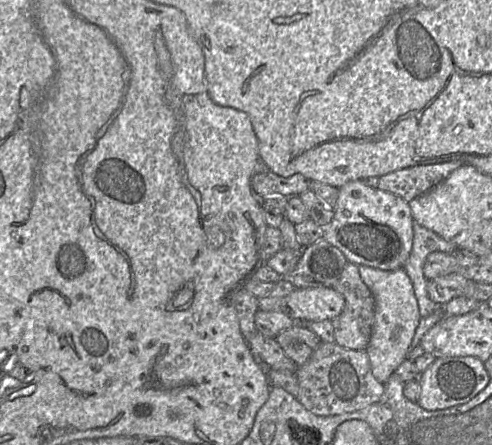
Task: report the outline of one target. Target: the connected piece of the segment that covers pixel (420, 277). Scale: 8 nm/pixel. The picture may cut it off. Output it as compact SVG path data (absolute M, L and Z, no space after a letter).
M414 222L412 251L404 269L413 285L421 317L431 315L443 306L433 302L428 296L428 280L423 272L427 256L433 252L456 253L456 250L458 249L454 244Z

